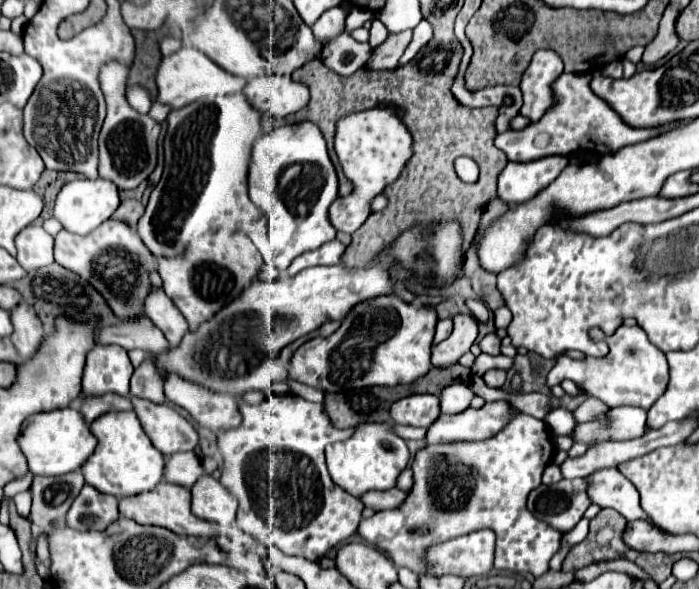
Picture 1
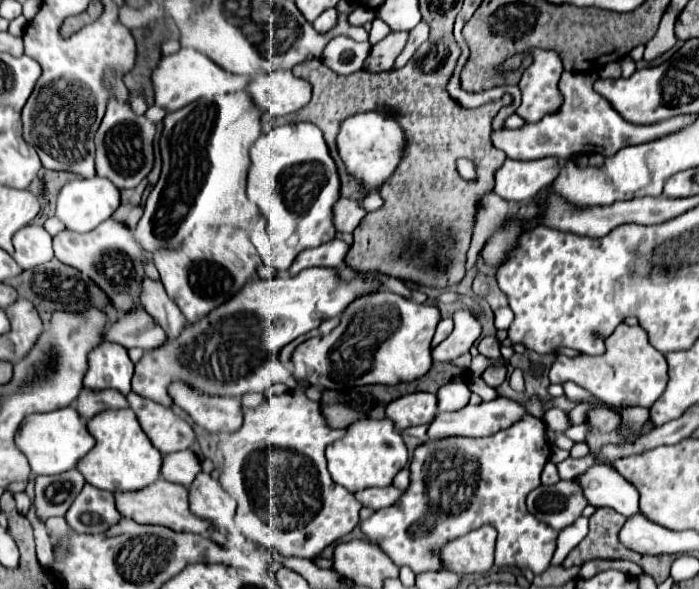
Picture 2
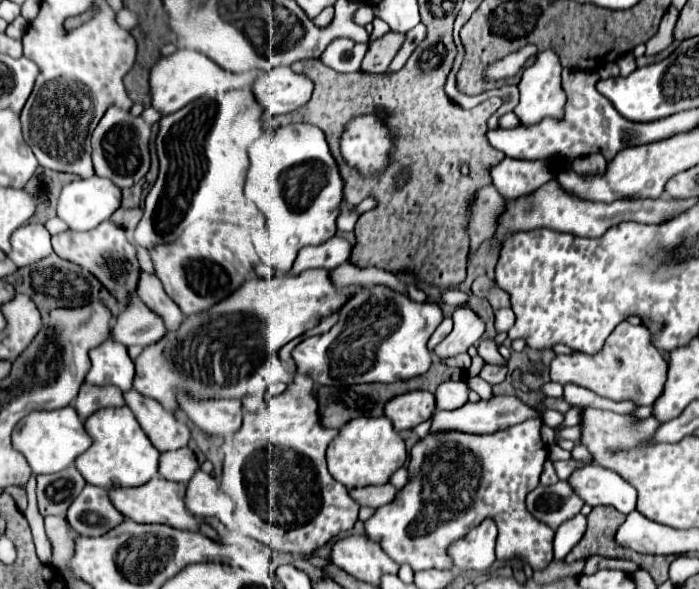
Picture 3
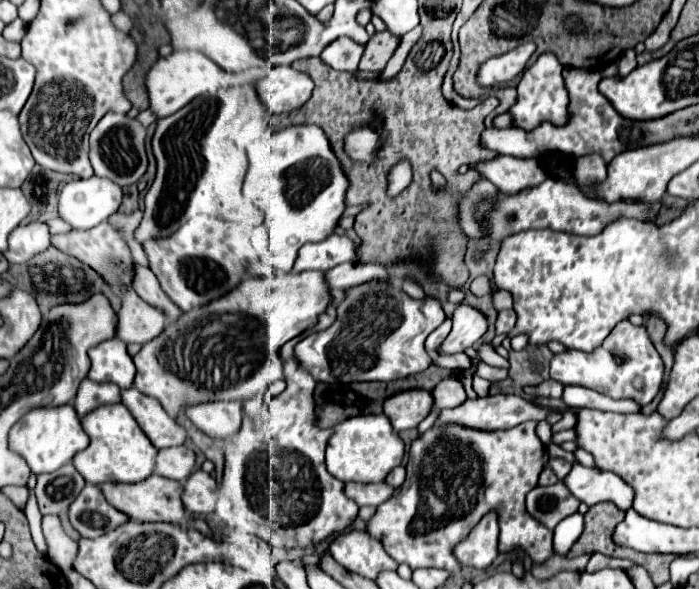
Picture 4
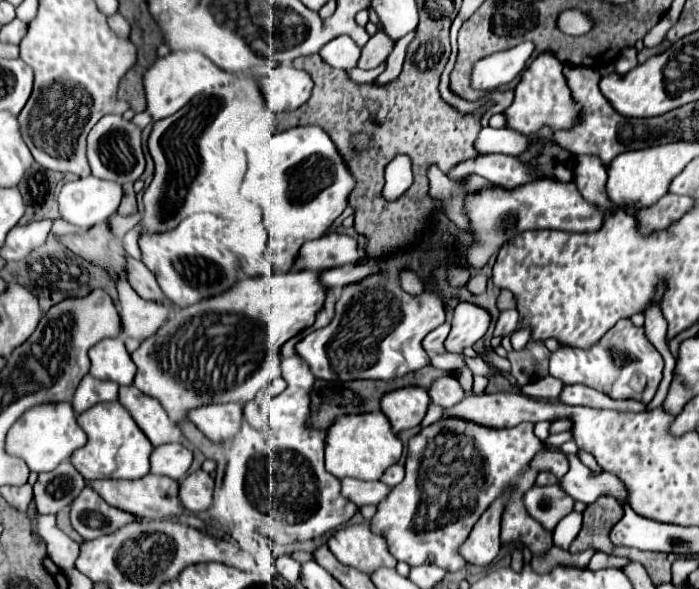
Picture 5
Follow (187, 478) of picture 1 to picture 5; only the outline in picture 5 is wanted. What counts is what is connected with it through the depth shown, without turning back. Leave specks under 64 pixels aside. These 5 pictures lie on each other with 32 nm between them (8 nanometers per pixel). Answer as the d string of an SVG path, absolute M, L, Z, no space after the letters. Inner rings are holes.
M182 444L158 446L152 454L152 474L162 474L174 480L182 480L192 466L192 452Z

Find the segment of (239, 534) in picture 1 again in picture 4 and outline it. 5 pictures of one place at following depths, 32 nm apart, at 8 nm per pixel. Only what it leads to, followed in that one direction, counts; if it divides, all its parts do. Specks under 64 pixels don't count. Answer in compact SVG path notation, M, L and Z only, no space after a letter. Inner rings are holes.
M152 476L146 478L146 482L138 482L136 486L100 486L104 490L104 496L108 498L108 502L118 508L120 512L124 512L130 520L136 522L170 522L176 526L192 526L194 516L186 512L184 504L182 504L182 482L174 482L174 480L166 480L162 476Z

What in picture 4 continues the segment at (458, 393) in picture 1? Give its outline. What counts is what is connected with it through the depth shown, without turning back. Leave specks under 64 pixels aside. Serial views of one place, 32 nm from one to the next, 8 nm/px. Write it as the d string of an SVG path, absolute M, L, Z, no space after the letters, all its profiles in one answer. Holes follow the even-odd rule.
M456 378L442 380L432 390L432 396L434 396L434 406L438 410L442 410L442 408L456 408L456 406L460 406L468 398L466 390L464 390L464 384L460 380L456 380Z

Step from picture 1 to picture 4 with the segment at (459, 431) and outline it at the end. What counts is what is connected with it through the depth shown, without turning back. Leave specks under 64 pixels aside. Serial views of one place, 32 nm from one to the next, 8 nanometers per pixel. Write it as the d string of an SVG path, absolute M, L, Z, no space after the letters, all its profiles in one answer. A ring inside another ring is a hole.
M496 394L496 396L488 396L488 398L476 398L476 400L466 400L462 406L454 408L454 410L440 410L436 424L456 424L462 428L470 428L470 430L484 430L484 432L494 432L494 430L504 430L504 428L512 428L518 426L526 420L544 420L546 414L550 410L536 406L532 402L526 402L520 396L508 396L508 394Z

